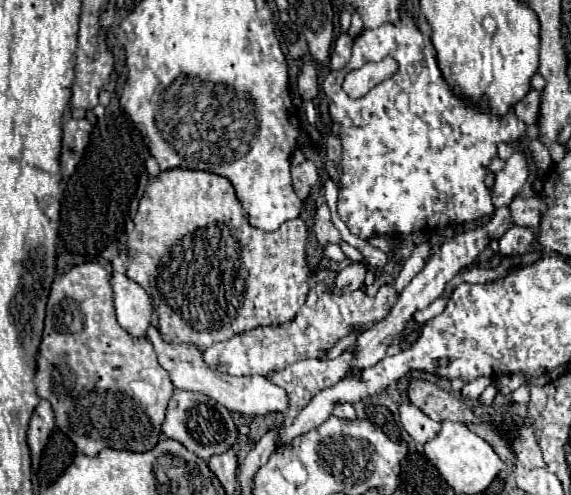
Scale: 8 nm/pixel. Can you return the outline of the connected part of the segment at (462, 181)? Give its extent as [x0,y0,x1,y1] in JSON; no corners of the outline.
[322,16,526,238]

